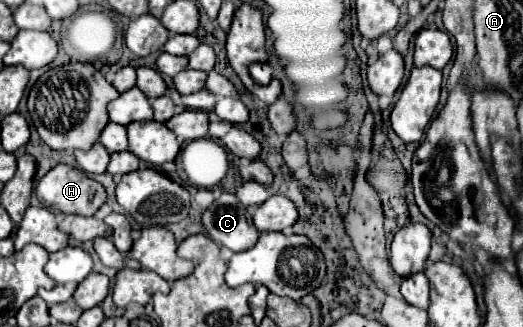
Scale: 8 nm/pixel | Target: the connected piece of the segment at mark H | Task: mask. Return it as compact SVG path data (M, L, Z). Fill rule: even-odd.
M68 164L54 166L36 186L36 196L48 210L62 214L94 216L106 202L106 190L100 182L88 178L82 170Z

